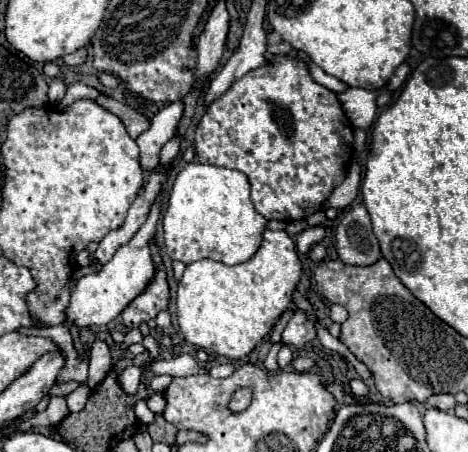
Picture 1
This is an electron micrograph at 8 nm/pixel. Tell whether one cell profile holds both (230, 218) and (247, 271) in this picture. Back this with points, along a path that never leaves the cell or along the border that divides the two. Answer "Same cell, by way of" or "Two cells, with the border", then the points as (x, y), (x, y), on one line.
Two cells, with the border (187, 265), (205, 259), (215, 260), (230, 266), (247, 262), (260, 248), (262, 234), (266, 229)

